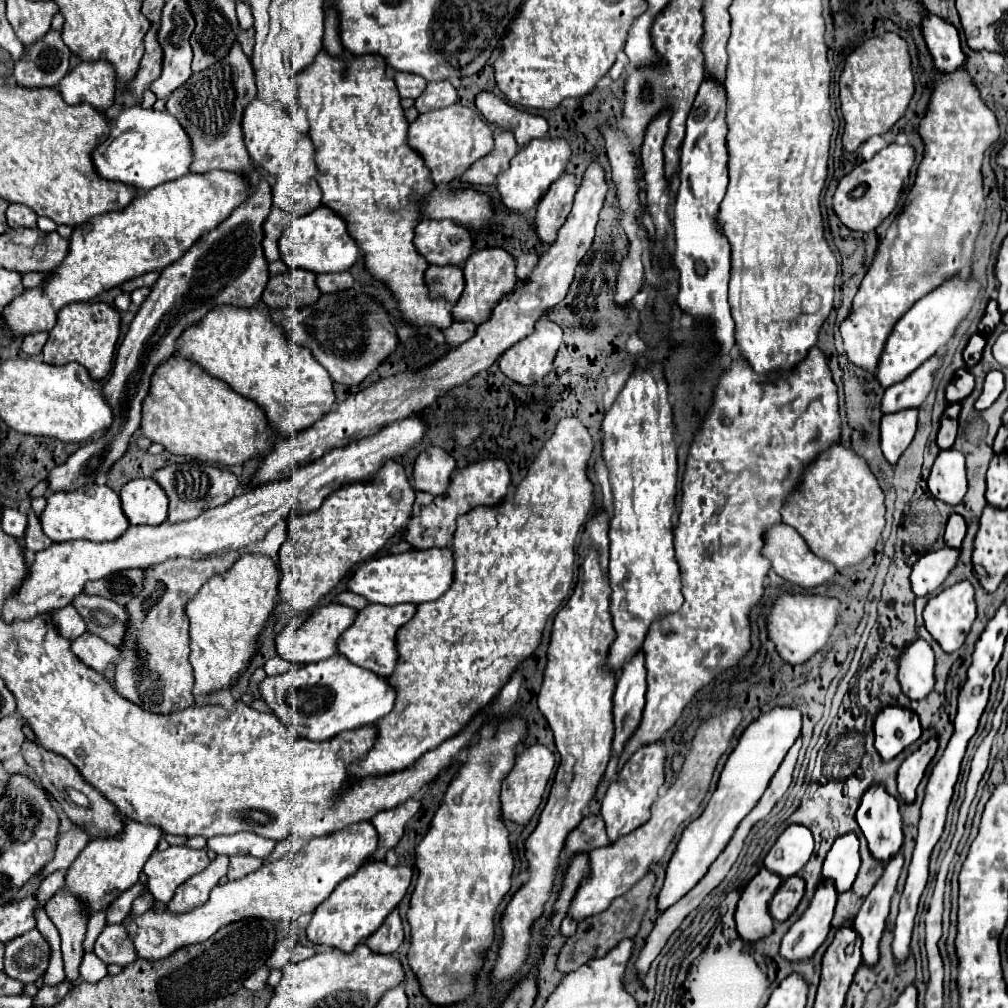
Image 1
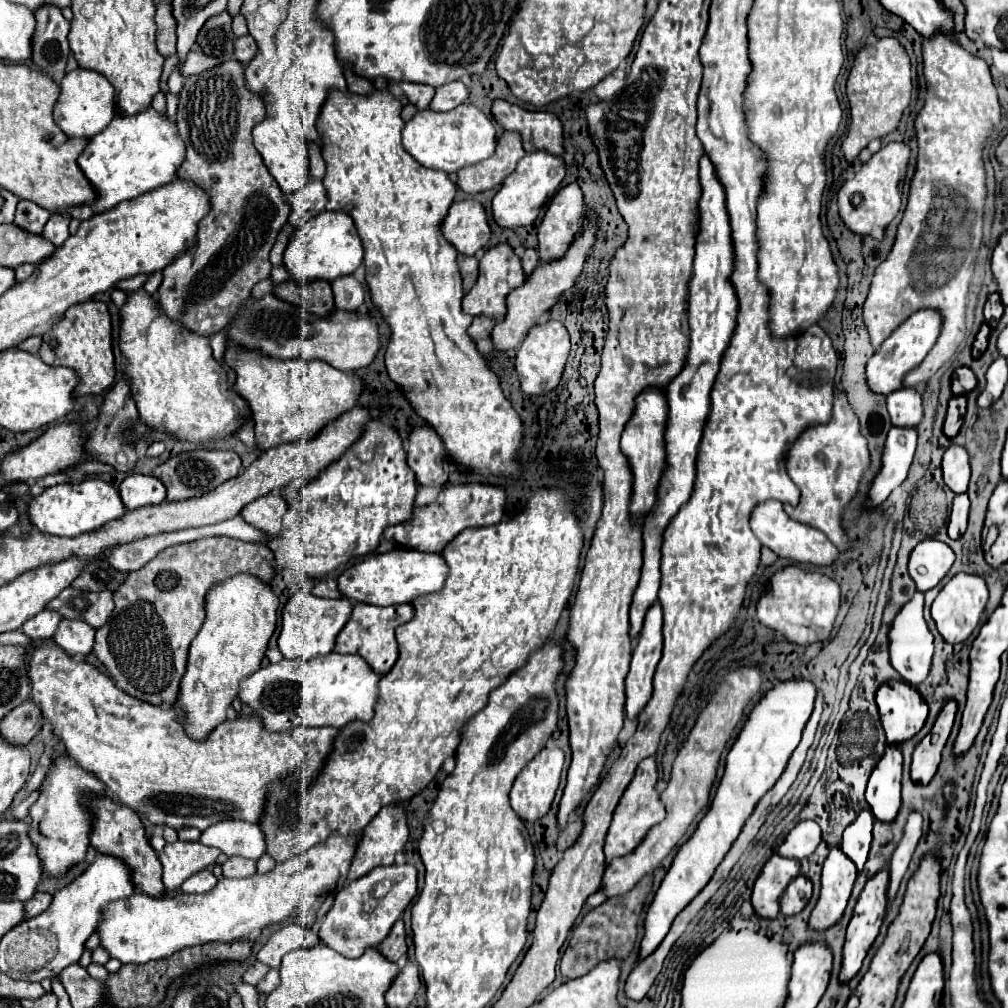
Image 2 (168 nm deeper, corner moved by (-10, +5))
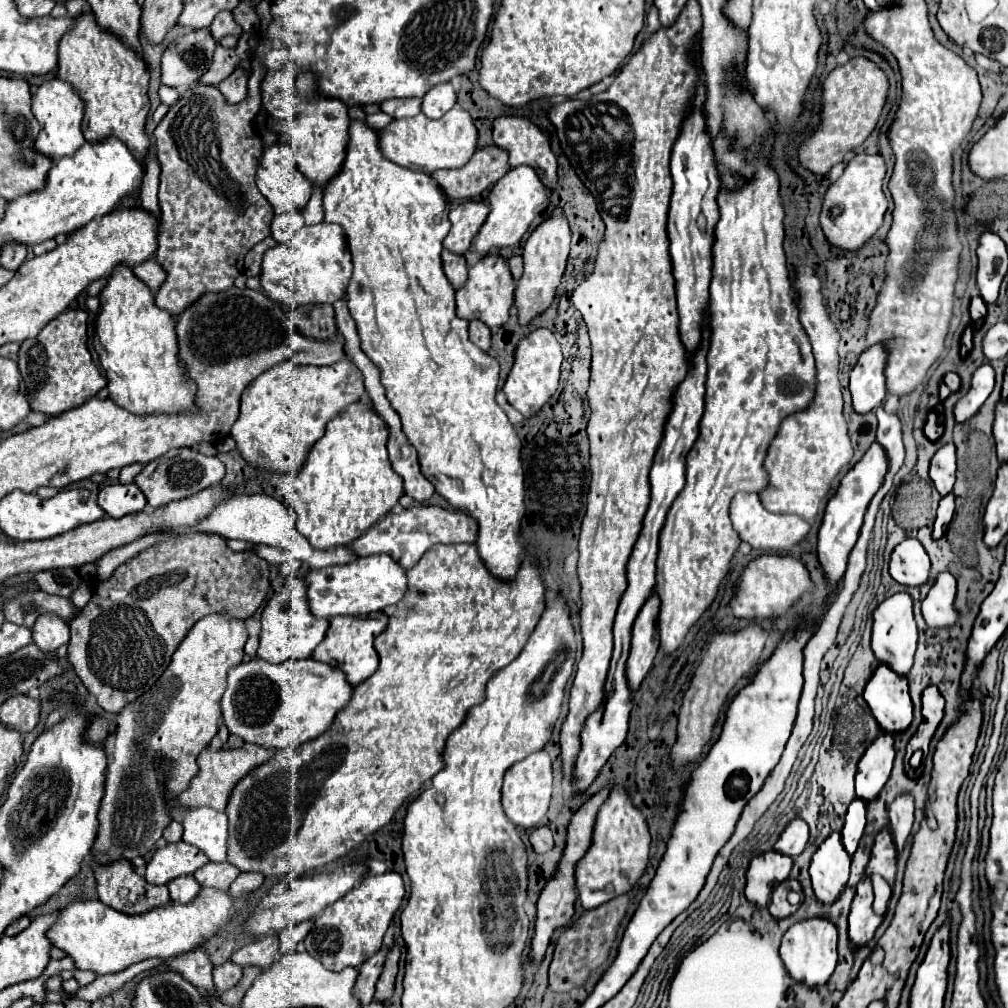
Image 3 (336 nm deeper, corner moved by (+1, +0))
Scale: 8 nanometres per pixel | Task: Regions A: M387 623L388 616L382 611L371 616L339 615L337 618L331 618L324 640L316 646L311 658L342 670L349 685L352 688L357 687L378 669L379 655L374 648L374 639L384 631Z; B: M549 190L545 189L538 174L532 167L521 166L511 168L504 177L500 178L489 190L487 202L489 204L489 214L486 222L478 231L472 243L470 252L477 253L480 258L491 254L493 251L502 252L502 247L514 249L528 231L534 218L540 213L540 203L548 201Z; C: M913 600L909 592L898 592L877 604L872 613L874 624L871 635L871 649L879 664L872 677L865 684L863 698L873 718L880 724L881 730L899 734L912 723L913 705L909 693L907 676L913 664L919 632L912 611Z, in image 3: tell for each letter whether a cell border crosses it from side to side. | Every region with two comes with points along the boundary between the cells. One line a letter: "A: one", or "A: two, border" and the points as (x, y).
A: one
B: one
C: two, border (879, 663), (886, 663), (898, 674), (906, 676)

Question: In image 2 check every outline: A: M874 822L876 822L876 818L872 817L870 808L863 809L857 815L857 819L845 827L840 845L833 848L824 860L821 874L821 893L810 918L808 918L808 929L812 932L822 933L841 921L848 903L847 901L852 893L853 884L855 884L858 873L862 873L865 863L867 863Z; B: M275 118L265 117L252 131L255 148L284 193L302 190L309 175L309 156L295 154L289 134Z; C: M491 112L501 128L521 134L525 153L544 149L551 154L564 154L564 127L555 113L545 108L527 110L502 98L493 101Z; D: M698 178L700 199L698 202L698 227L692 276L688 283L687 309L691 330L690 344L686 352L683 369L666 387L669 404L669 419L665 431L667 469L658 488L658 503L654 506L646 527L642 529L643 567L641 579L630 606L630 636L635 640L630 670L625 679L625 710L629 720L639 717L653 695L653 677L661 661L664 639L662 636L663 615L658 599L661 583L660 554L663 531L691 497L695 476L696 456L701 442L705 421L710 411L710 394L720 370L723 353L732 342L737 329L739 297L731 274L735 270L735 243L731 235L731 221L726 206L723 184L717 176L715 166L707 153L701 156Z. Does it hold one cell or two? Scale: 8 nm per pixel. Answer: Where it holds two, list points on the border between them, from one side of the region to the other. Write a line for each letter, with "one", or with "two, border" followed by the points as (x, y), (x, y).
A: two, border (840, 845), (840, 850), (858, 872)
B: one
C: one
D: two, border (656, 601), (644, 613), (641, 629), (637, 634), (636, 640)

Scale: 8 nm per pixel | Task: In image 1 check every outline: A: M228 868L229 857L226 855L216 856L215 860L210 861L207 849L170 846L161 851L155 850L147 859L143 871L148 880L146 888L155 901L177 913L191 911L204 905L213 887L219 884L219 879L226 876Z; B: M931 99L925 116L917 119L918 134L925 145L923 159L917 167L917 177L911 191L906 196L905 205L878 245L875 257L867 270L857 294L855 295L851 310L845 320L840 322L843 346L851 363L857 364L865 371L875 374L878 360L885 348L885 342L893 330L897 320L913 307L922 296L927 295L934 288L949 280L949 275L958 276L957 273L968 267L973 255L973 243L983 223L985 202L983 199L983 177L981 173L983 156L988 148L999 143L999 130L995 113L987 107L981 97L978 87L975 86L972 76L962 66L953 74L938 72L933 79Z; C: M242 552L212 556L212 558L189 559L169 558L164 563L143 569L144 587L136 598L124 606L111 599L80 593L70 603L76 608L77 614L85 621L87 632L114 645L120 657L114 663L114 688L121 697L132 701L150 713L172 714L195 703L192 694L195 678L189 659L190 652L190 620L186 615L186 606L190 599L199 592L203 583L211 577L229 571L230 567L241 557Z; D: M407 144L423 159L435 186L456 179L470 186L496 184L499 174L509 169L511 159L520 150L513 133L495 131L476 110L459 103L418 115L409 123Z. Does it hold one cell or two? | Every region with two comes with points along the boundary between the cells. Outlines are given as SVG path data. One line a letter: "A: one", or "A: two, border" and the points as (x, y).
A: two, border (210, 861), (203, 870), (187, 878), (174, 891), (166, 906)
B: one
C: two, border (124, 606), (127, 619), (125, 621), (123, 637), (117, 647)
D: two, border (496, 131), (493, 136), (492, 148), (458, 179)

